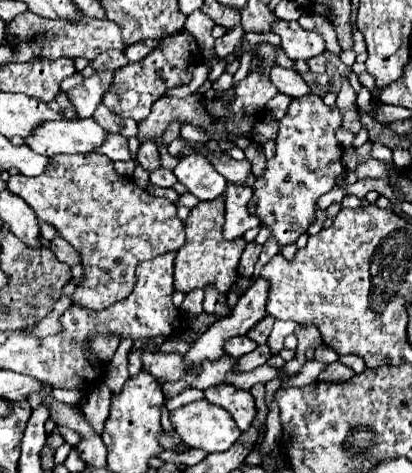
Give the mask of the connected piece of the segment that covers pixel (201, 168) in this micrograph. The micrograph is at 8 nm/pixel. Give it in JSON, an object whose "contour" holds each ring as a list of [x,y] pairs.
{"contour":[[[196,152],[180,158],[178,166],[174,168],[174,176],[198,200],[214,200],[226,190],[226,180],[222,178],[222,174],[216,172],[206,156]]]}

